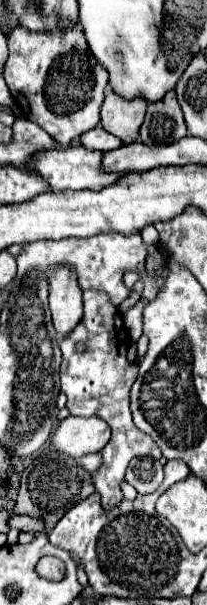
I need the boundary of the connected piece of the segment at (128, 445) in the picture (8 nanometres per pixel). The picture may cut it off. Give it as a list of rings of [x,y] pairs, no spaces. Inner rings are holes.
[[[85,291],[83,293],[85,313],[77,329],[63,339],[61,351],[61,391],[67,395],[67,409],[71,415],[79,417],[99,417],[111,427],[111,439],[107,447],[101,449],[103,463],[91,473],[93,487],[101,495],[101,505],[105,511],[111,511],[123,501],[121,483],[125,481],[125,471],[129,461],[141,455],[161,459],[161,449],[157,443],[137,429],[129,409],[129,393],[131,385],[137,379],[137,363],[127,359],[127,333],[123,331],[123,321],[119,309],[109,305],[109,299],[101,291]],[[77,345],[83,345],[83,351],[77,351]]]

